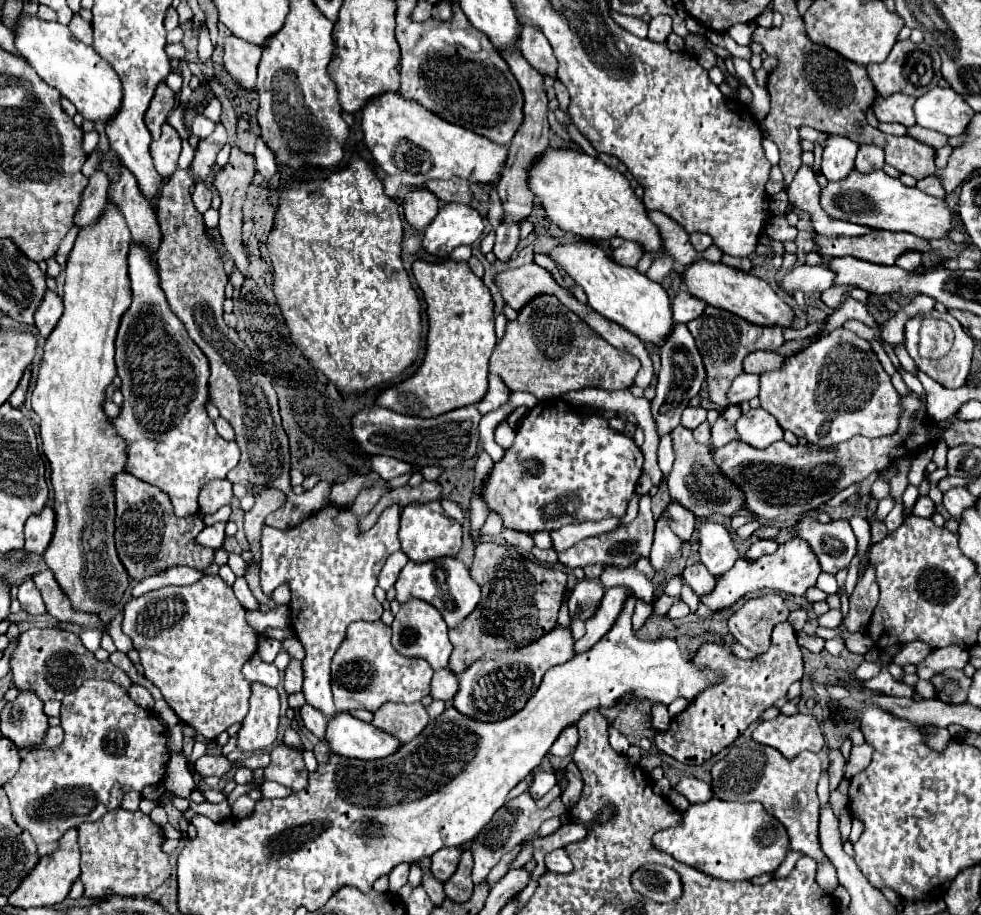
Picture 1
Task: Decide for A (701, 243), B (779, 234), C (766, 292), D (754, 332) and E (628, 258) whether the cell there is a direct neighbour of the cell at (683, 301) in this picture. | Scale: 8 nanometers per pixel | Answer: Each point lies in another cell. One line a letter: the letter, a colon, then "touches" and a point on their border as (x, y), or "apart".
A: apart
B: apart
C: touches (695, 295)
D: touches (698, 316)
E: apart

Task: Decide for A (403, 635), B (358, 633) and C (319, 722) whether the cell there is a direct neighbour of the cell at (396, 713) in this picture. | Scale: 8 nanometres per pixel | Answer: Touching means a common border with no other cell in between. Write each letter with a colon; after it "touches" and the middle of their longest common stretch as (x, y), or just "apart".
A: apart
B: touches (397, 702)
C: apart

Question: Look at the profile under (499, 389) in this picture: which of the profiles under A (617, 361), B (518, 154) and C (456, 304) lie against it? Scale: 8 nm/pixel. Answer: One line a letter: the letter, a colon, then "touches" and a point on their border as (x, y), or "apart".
A: touches (501, 380)
B: apart
C: touches (486, 390)

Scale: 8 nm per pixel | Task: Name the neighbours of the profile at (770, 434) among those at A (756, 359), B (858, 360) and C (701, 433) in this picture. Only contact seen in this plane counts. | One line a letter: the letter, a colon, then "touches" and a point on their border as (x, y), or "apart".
A: apart
B: touches (773, 416)
C: apart

